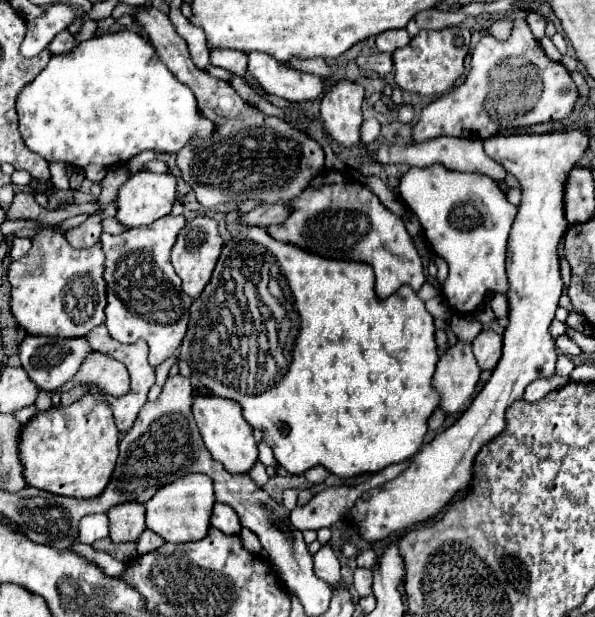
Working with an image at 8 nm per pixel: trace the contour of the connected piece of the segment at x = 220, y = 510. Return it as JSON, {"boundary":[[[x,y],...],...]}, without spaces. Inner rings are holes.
{"boundary":[[[216,502],[214,504],[214,510],[212,510],[212,518],[210,518],[210,524],[226,534],[238,534],[242,530],[240,526],[240,520],[236,516],[236,512],[232,512],[230,506],[226,504],[220,504]]]}

